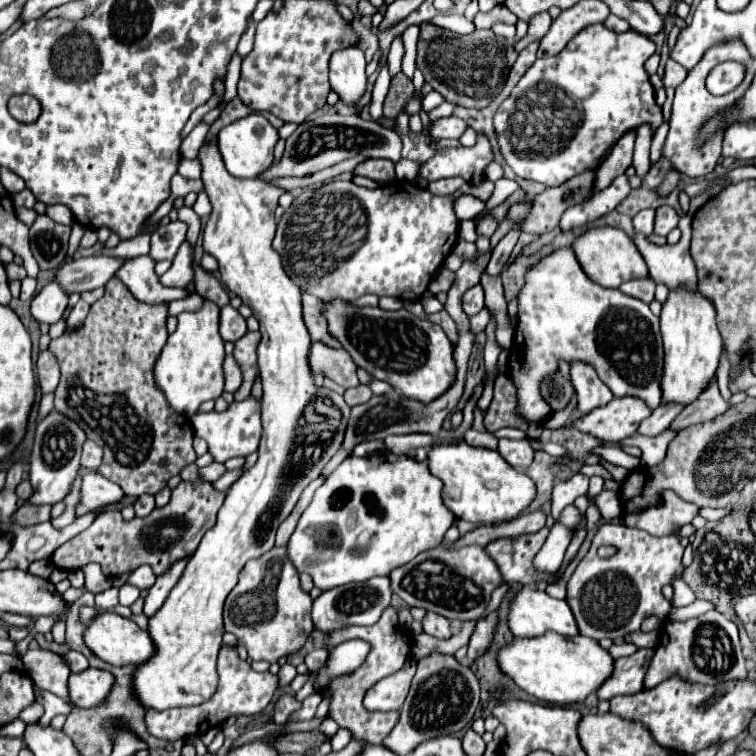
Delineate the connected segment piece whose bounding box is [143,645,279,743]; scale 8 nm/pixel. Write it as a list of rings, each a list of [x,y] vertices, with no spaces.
[[[221,645],[219,649],[219,661],[217,661],[217,673],[221,673],[221,687],[215,691],[215,695],[197,707],[173,707],[165,711],[147,709],[145,711],[145,727],[147,731],[163,741],[177,741],[191,735],[203,735],[207,729],[217,727],[225,723],[231,715],[253,715],[261,713],[271,701],[279,687],[279,675],[273,675],[269,671],[257,673],[251,669],[251,665],[243,659],[239,659],[237,653],[239,645]]]

